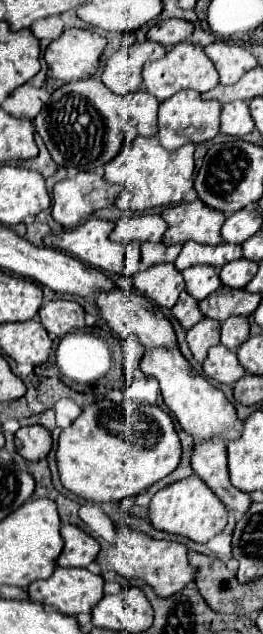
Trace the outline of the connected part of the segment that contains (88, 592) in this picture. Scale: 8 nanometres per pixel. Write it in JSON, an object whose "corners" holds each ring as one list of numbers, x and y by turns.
{"corners":[[55,568,55,572,45,580,35,580,29,588,31,602,47,604,67,616,77,616,81,612,91,612,91,608,103,598,103,578,99,574,91,574,87,568]]}

